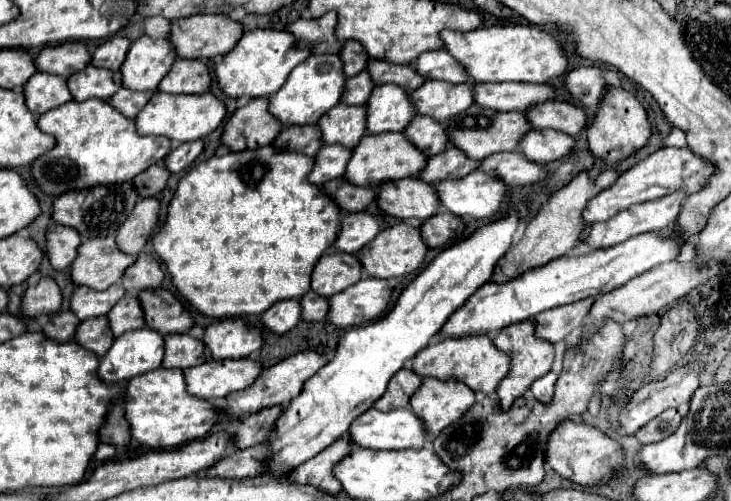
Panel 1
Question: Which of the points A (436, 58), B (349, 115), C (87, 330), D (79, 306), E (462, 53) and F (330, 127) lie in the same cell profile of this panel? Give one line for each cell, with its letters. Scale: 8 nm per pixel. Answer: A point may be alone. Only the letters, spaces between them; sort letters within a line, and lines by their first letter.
A
B F
C
D
E

